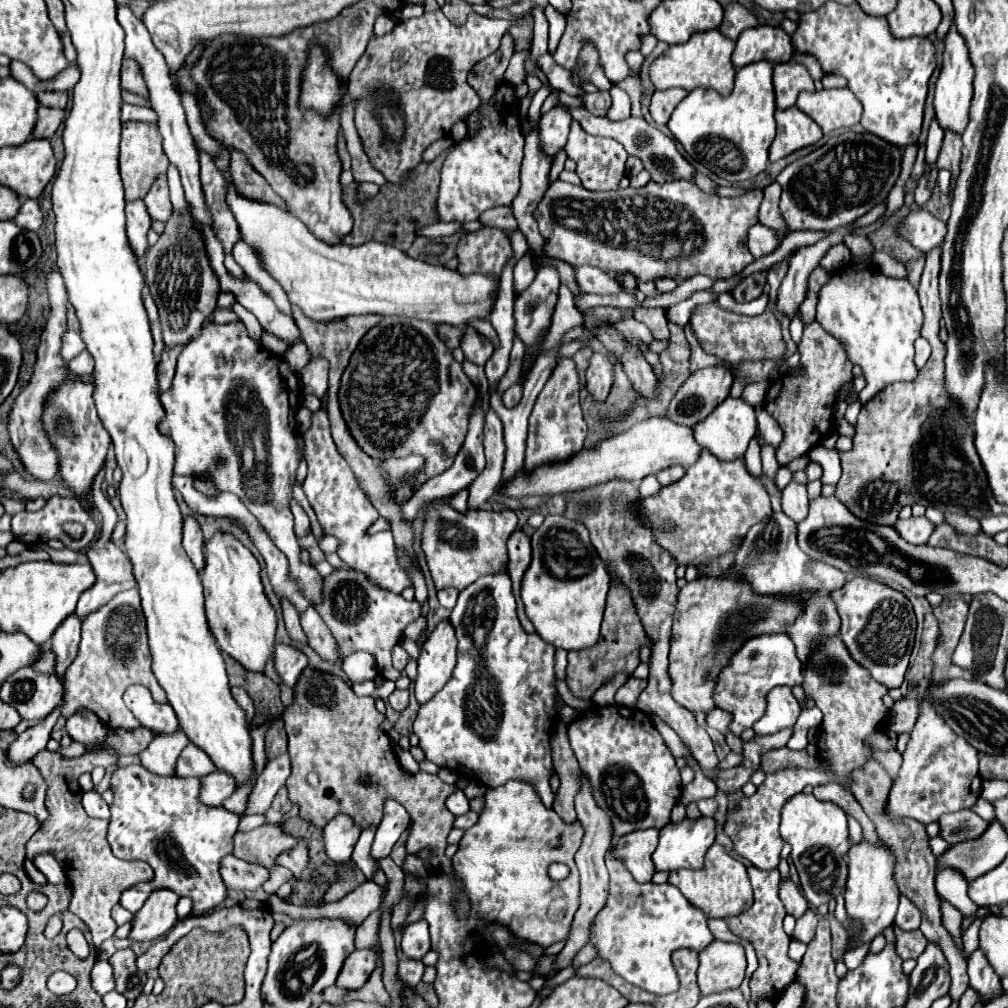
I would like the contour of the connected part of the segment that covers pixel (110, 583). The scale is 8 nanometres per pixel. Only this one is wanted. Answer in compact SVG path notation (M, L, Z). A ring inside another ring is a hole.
M104 468L102 472L96 476L94 484L92 484L92 500L94 500L94 506L98 508L98 512L102 514L102 530L100 530L100 536L92 542L92 546L88 548L88 560L92 562L92 570L96 574L96 582L80 596L78 600L78 606L76 606L76 614L78 618L86 618L86 614L98 610L100 606L104 606L110 598L114 598L118 592L124 592L124 590L130 590L136 586L136 580L134 580L134 574L132 574L132 564L128 560L128 556L124 554L124 550L120 550L114 542L112 542L112 530L116 526L116 512L114 508L110 506L108 498L100 492L100 484L104 480Z

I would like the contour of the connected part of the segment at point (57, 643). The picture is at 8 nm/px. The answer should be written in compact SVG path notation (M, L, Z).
M70 614L56 628L56 634L52 636L50 648L56 654L56 674L60 678L64 678L68 664L76 658L78 644L80 644L80 626L82 626L82 620L78 620L76 614Z

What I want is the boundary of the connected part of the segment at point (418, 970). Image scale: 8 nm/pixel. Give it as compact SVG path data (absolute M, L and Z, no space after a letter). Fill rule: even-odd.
M402 958L398 962L398 978L406 988L414 988L424 974L424 962L422 960L412 960L412 958Z

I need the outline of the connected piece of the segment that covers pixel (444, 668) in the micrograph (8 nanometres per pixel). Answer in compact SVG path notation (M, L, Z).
M442 620L422 644L416 676L416 698L420 704L428 702L452 676L456 644L456 632L452 632L448 620Z

